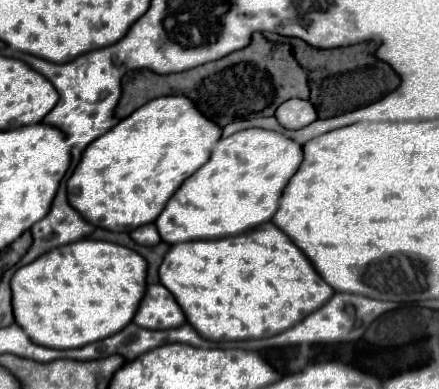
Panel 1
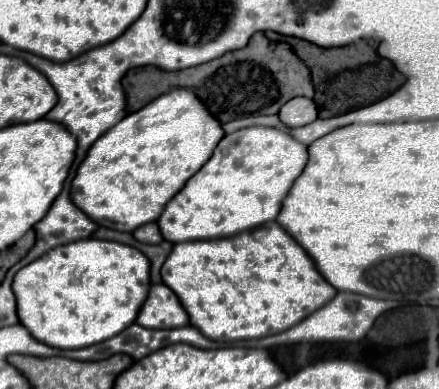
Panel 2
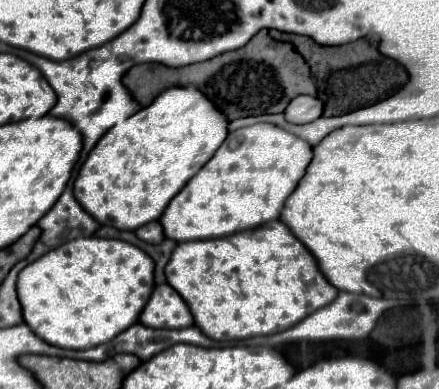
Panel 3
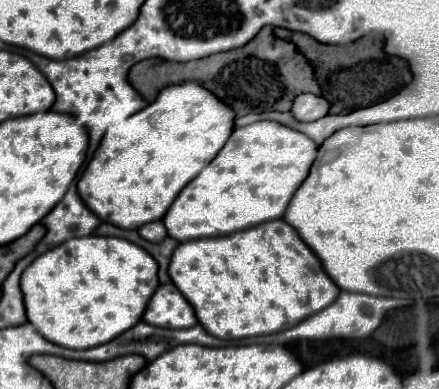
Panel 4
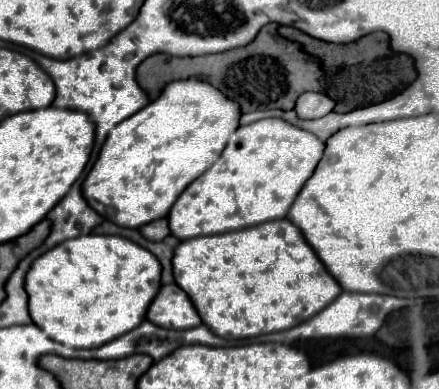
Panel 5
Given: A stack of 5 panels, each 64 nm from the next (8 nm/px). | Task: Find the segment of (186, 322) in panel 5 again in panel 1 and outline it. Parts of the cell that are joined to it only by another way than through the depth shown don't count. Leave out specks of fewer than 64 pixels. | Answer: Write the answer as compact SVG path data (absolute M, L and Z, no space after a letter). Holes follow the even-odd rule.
M152 284L148 286L144 300L140 302L134 322L148 330L156 330L156 328L168 330L186 324L186 316L182 308L176 304L174 296L168 292L168 288L164 288L162 284Z

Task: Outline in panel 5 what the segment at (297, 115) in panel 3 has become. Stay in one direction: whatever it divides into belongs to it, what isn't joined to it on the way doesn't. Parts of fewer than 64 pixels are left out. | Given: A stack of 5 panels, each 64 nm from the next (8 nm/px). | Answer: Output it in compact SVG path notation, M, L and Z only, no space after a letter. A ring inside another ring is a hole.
M304 92L298 98L294 110L298 112L300 118L320 118L334 110L334 100L320 92Z

